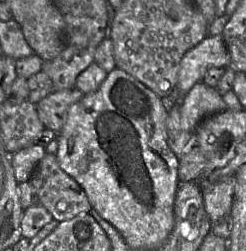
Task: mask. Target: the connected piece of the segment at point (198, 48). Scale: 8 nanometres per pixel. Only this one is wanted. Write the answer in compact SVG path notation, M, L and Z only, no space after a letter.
M222 35L206 36L181 59L177 89L182 97L198 82L202 82L210 68L226 68L230 55Z

